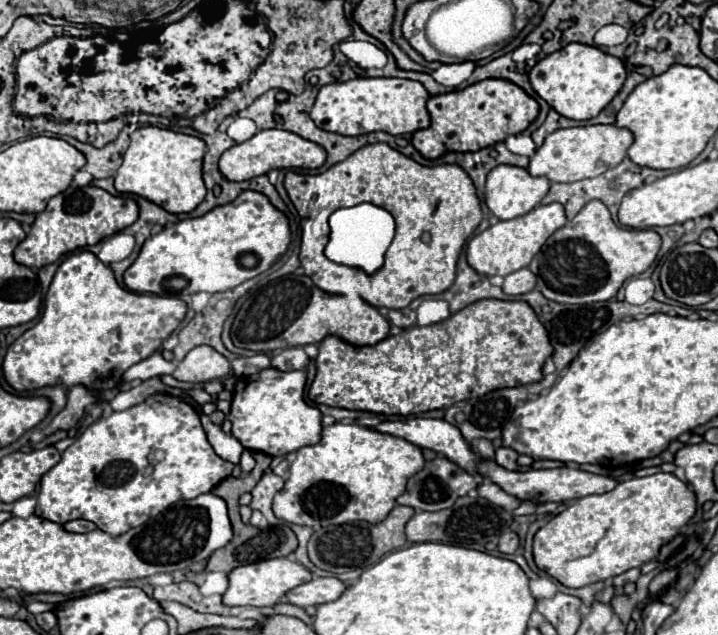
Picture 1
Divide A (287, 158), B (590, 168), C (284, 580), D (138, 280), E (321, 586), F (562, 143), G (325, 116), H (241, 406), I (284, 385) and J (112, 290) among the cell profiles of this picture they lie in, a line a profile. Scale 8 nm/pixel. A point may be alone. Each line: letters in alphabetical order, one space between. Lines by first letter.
A
B F
C
D
E
G
H I
J

